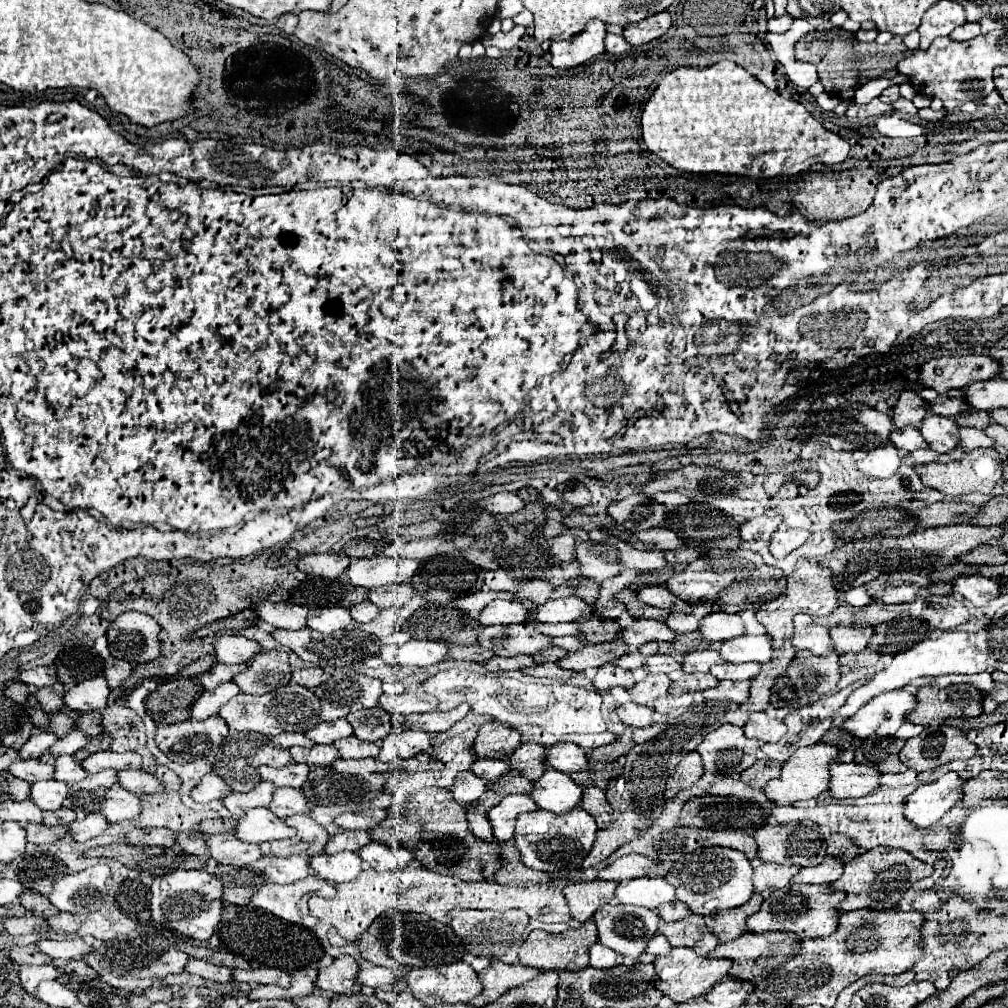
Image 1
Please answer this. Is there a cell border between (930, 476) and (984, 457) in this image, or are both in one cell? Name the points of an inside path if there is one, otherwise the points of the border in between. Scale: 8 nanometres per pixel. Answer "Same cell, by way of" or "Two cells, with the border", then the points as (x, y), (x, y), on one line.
Same cell, by way of (977, 479)

